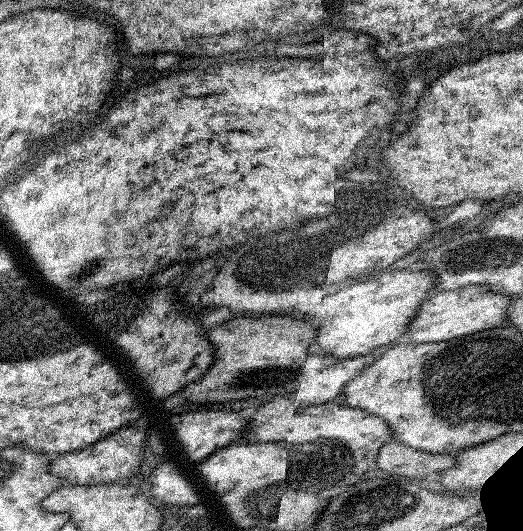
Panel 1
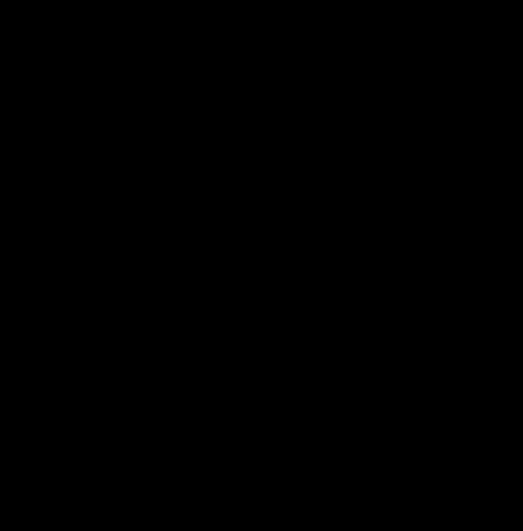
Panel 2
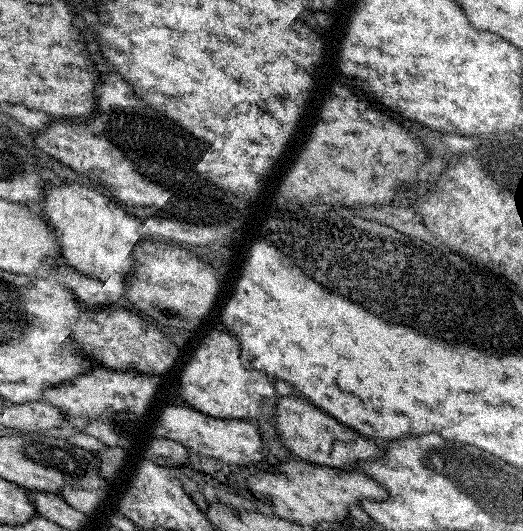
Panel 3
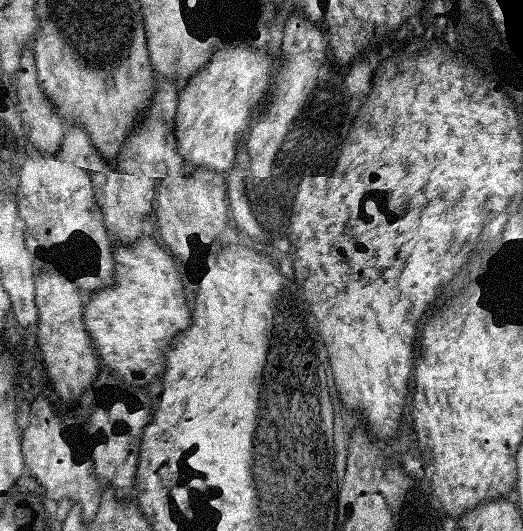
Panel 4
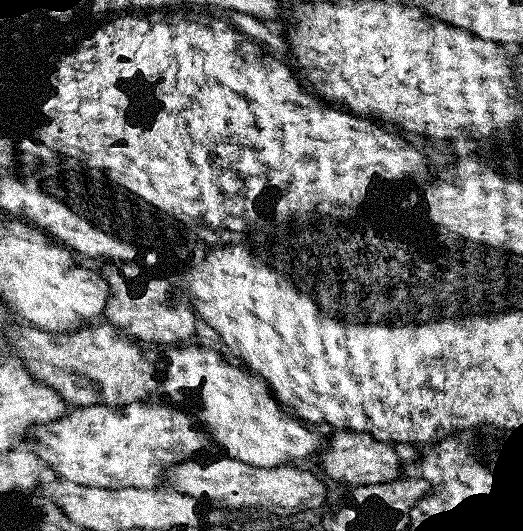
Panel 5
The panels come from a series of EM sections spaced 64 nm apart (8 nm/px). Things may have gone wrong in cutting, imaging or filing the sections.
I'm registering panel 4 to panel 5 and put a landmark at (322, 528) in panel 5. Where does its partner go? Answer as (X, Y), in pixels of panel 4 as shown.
(35, 388)

